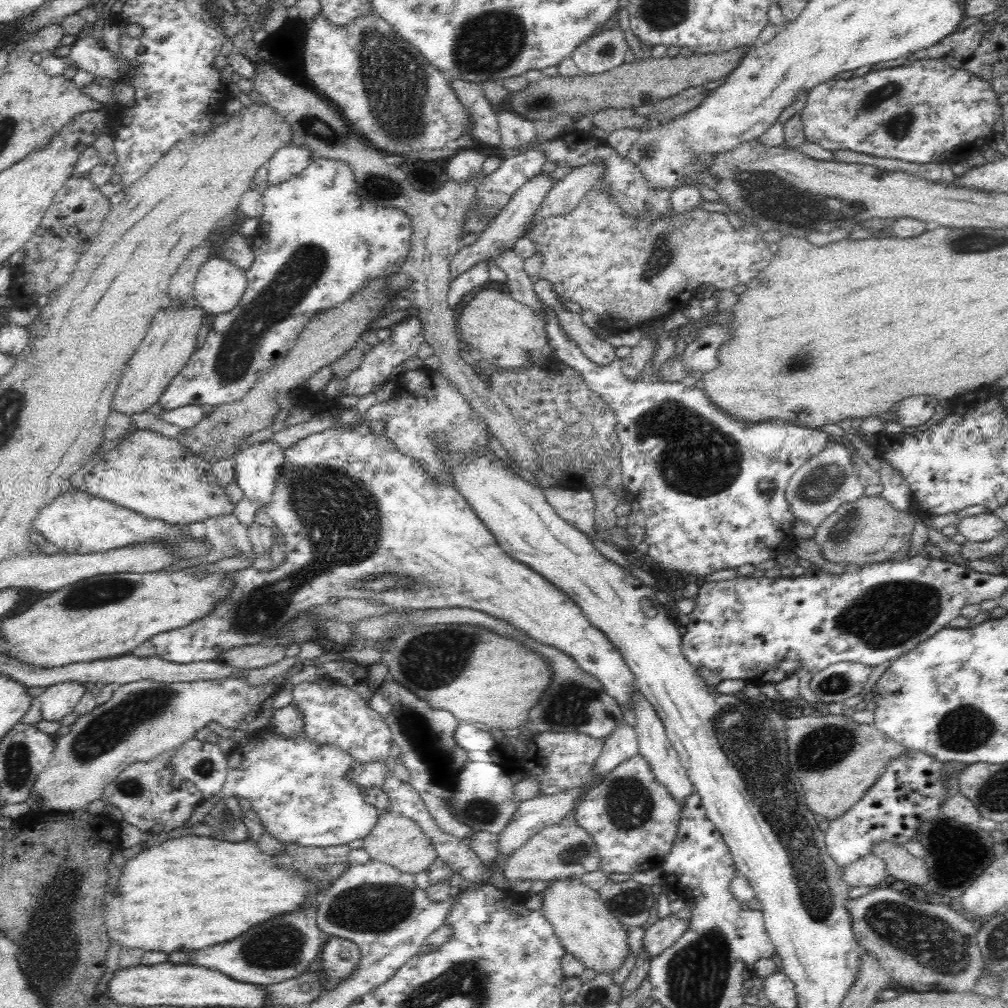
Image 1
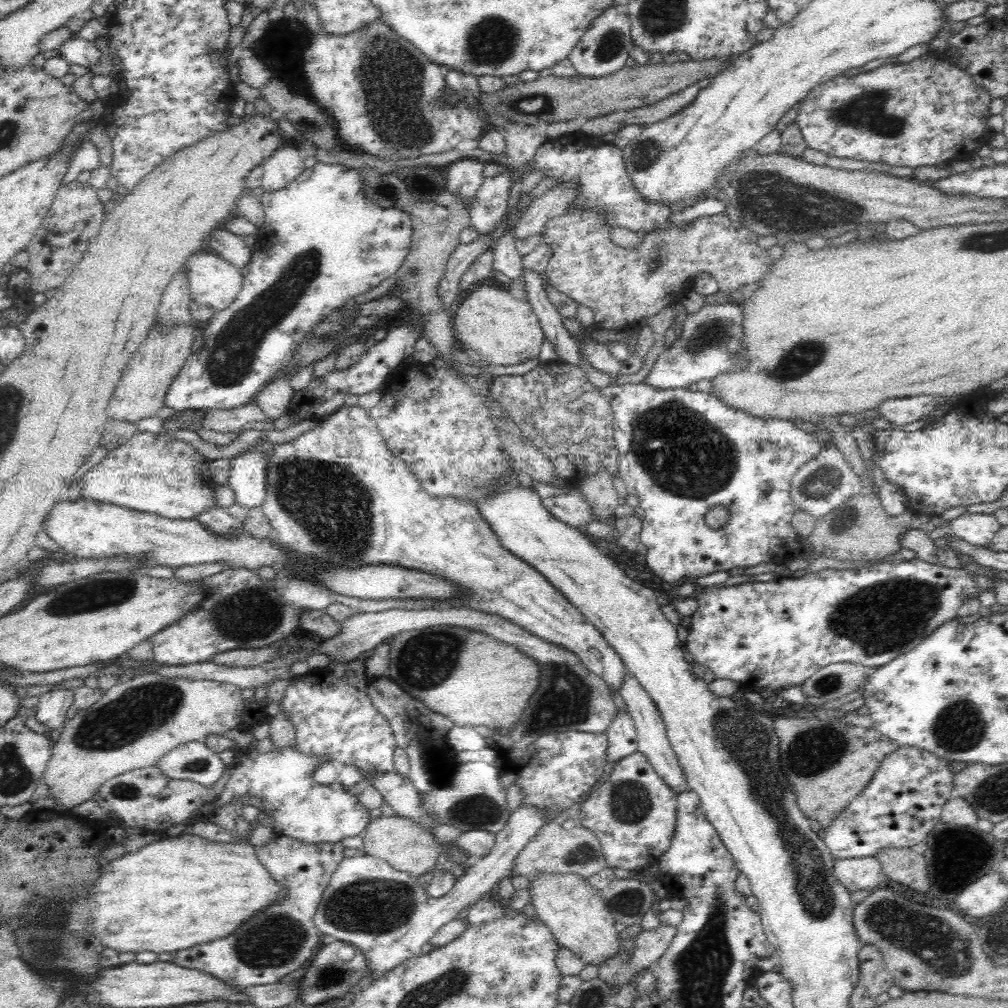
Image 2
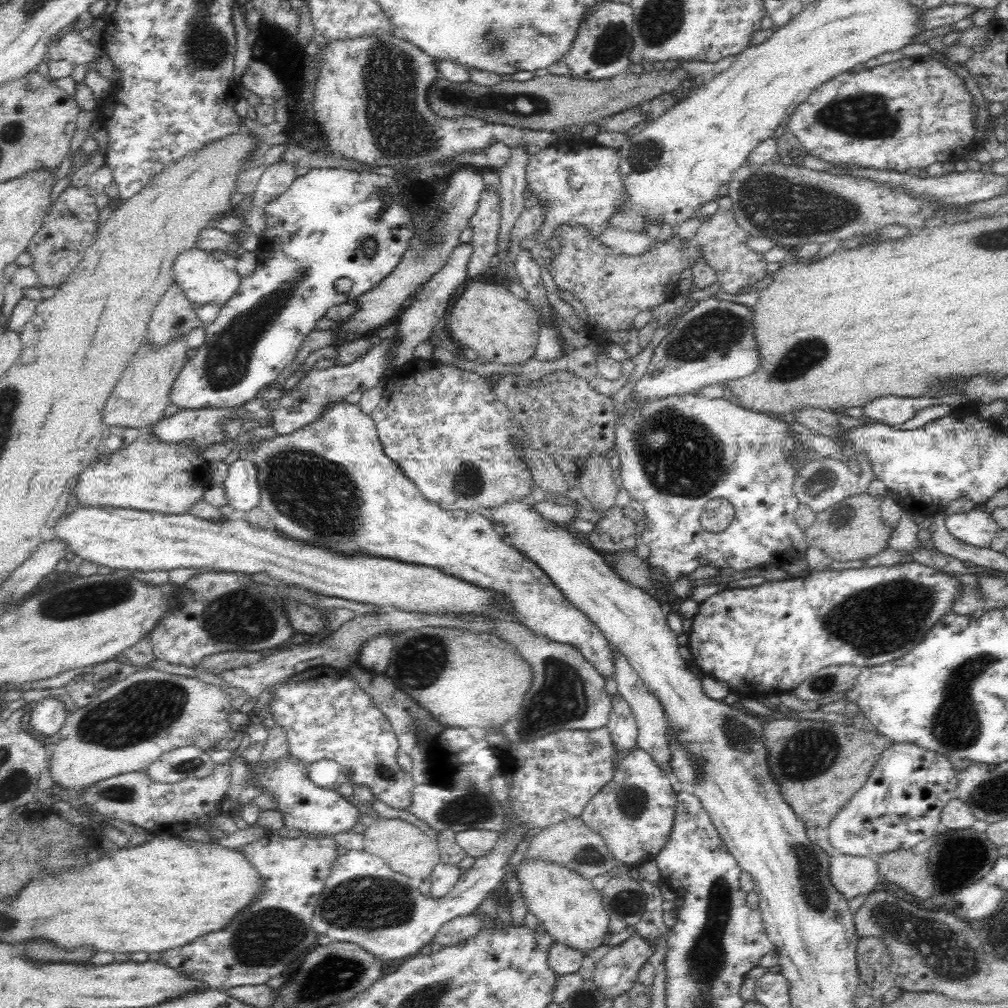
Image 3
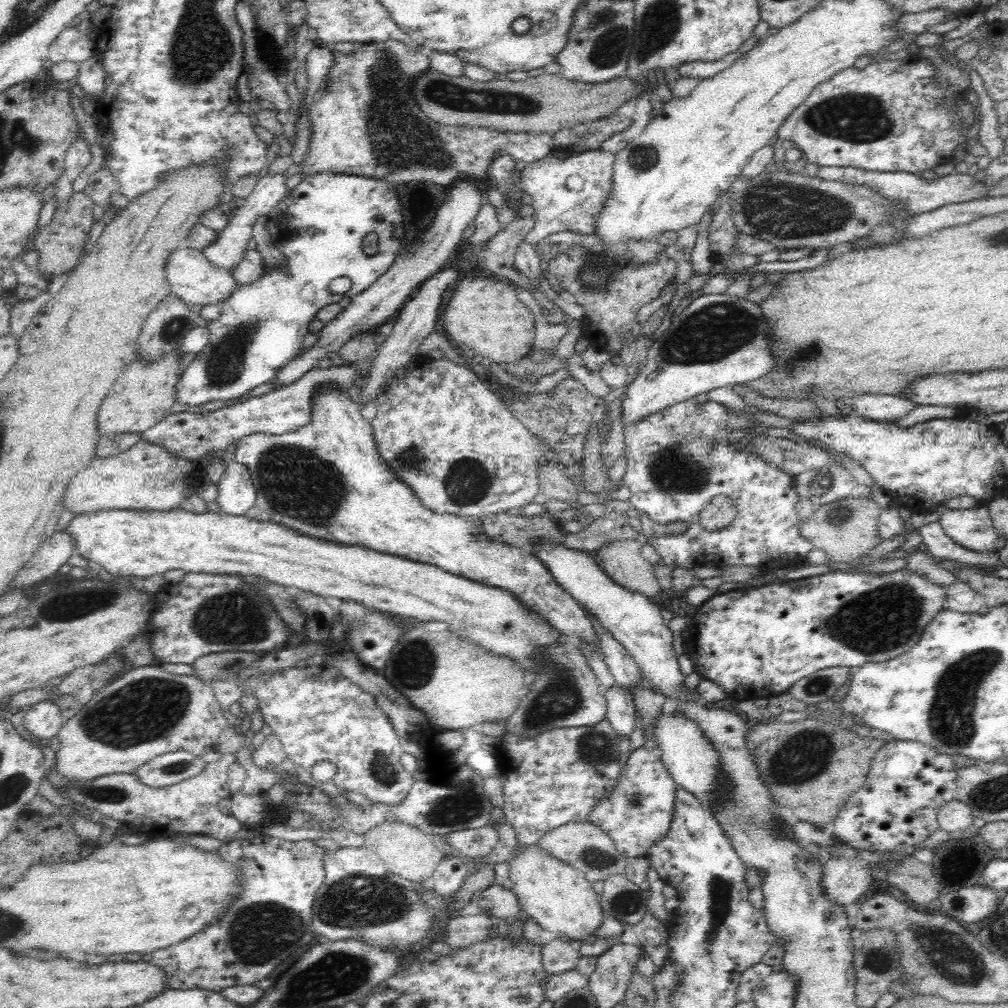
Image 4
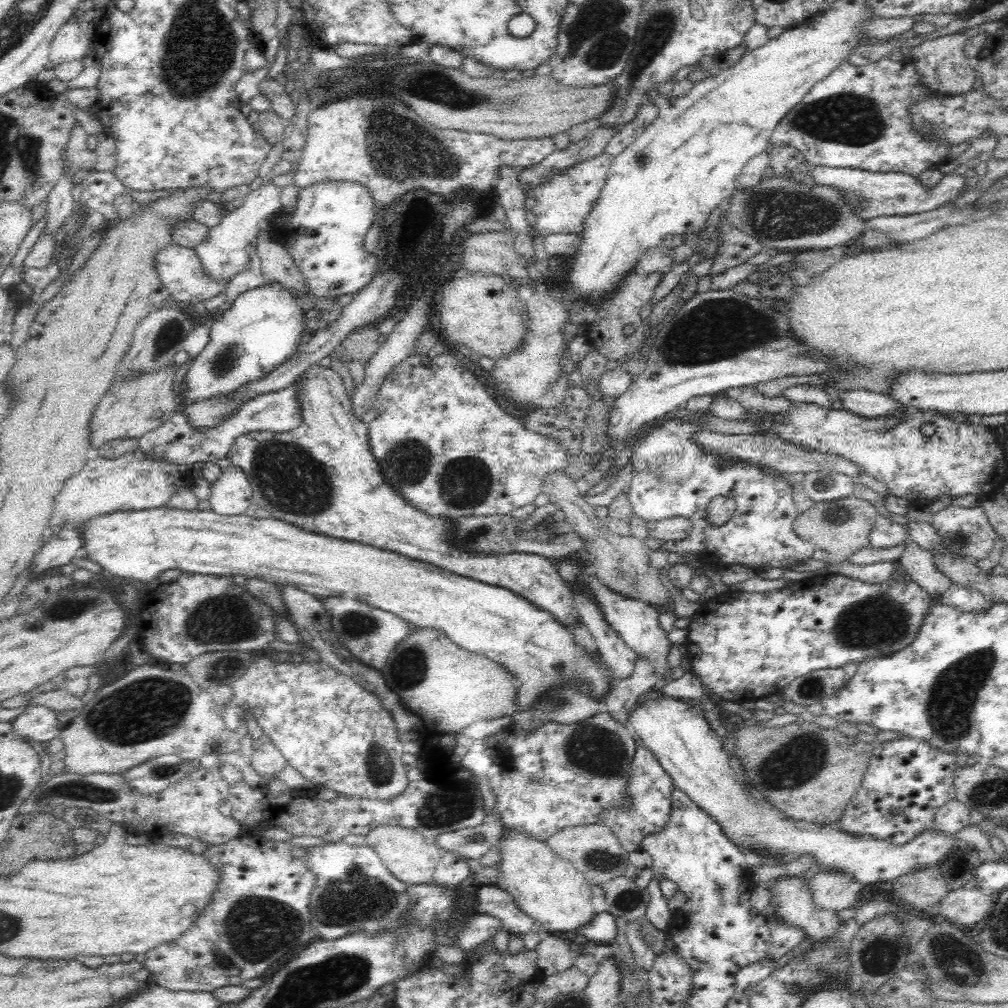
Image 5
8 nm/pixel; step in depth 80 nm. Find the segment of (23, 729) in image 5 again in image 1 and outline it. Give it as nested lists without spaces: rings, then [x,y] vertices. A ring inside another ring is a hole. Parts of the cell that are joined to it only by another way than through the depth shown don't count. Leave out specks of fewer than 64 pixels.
[[[60,683],[47,687],[45,692],[39,696],[38,716],[42,716],[42,720],[59,723],[64,716],[73,712],[81,694],[84,694],[82,683]]]

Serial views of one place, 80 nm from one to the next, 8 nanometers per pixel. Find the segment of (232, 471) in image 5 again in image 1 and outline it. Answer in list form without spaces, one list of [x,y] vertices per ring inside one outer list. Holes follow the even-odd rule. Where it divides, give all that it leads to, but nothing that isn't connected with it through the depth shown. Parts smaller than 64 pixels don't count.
[[[268,439],[245,448],[235,458],[235,482],[249,502],[269,502],[279,467],[284,463],[283,448]]]

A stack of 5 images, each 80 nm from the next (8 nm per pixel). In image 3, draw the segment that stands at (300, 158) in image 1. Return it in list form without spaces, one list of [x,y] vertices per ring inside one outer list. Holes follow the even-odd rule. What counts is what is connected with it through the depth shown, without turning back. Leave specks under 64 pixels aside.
[[[276,161],[270,167],[266,167],[253,192],[253,198],[249,204],[256,209],[264,209],[268,203],[276,200],[284,194],[294,182],[293,165]]]

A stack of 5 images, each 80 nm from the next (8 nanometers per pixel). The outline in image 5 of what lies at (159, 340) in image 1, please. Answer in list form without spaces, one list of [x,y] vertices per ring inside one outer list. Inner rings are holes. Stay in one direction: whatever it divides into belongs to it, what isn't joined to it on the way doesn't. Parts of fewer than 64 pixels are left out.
[[[170,364],[164,371],[155,372],[152,374],[136,375],[124,380],[124,382],[114,382],[110,386],[110,390],[102,396],[100,404],[94,408],[92,416],[90,416],[90,422],[88,430],[88,441],[90,441],[91,455],[95,456],[98,450],[107,442],[114,439],[125,439],[134,438],[139,440],[140,437],[144,436],[144,433],[150,432],[159,426],[162,426],[169,417],[178,411],[179,399],[174,397],[172,393],[172,382],[174,382],[176,365]]]

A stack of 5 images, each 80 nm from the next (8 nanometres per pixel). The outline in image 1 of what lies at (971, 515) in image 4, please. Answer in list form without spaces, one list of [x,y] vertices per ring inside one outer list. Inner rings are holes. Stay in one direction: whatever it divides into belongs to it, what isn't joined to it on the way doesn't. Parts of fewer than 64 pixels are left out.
[[[986,512],[973,516],[966,516],[956,523],[958,534],[962,535],[966,542],[983,543],[996,538],[1007,526],[992,512]]]

